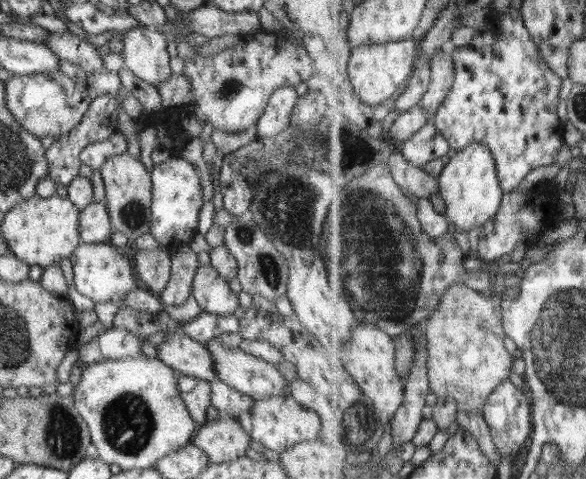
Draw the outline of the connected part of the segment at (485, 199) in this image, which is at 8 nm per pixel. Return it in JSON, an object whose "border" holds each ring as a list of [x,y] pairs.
{"border":[[[480,141],[458,151],[440,177],[440,184],[441,194],[449,203],[446,215],[458,229],[467,233],[481,225],[490,228],[491,221],[501,212],[507,195],[500,179],[496,154],[490,145]]]}

